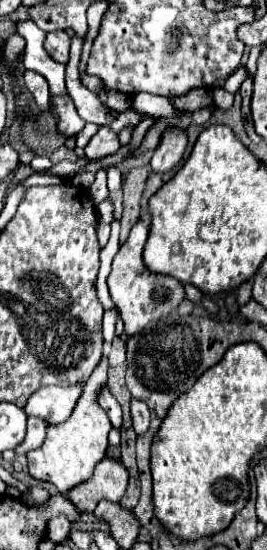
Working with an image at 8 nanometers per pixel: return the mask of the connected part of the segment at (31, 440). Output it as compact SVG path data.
M29 418L27 420L27 436L23 440L23 444L17 448L17 454L27 454L35 448L39 448L45 440L45 430L47 430L47 422L39 420L39 418Z

